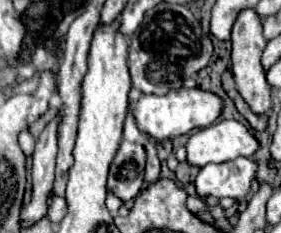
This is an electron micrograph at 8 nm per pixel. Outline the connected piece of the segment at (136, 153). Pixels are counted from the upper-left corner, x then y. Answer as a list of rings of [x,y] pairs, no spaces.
[[[121,141],[107,177],[107,191],[123,203],[137,197],[143,187],[145,175],[145,149],[139,143]]]

